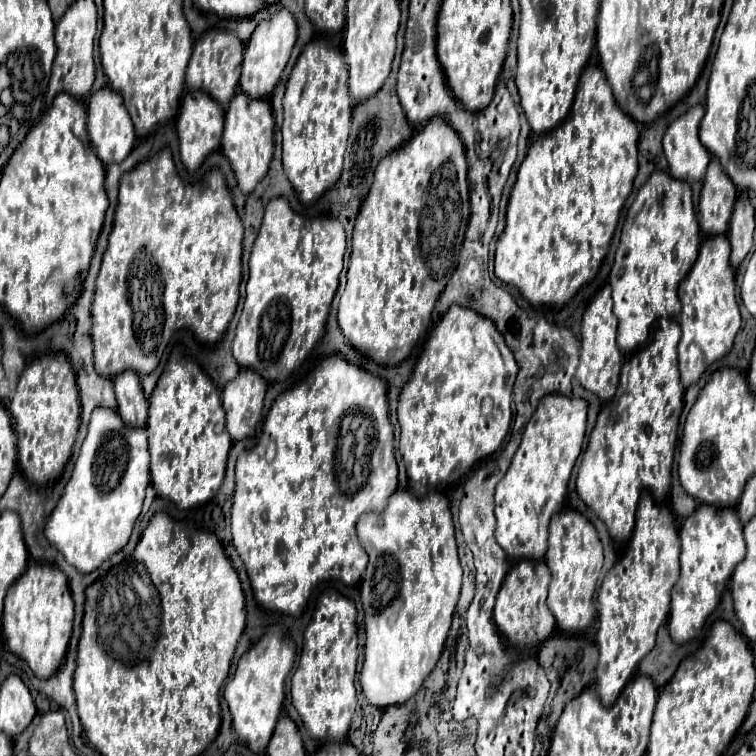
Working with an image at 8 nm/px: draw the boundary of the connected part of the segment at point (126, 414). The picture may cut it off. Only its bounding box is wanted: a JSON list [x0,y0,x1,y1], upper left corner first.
[115,371,147,427]

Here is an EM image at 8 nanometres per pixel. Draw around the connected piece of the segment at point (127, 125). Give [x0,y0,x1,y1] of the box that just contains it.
[87,87,135,165]

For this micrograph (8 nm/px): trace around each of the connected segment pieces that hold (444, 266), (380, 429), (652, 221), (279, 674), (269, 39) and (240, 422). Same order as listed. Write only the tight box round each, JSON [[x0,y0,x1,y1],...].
[[339,119,469,365],[231,355,399,615],[609,171,699,353],[225,627,295,753],[241,9,297,99],[221,369,267,441]]

